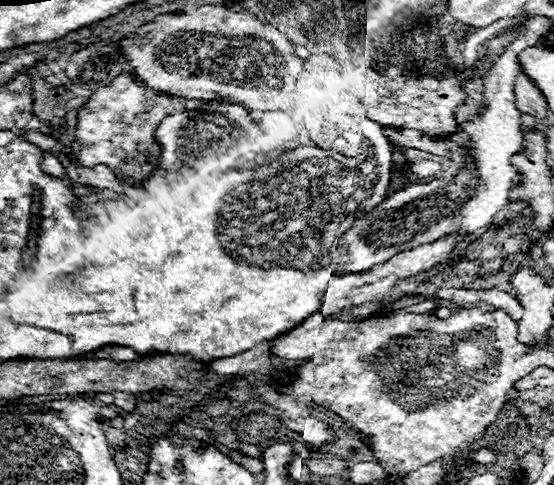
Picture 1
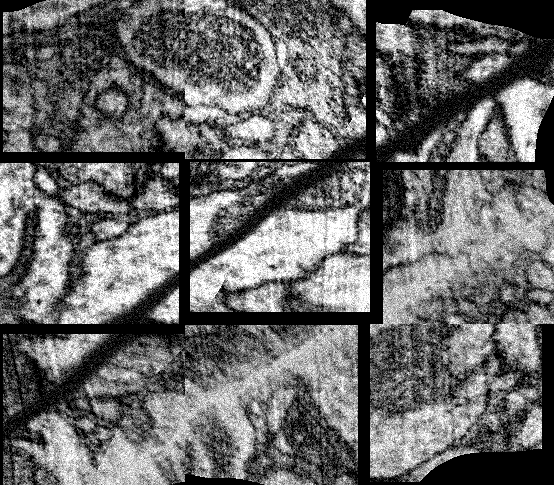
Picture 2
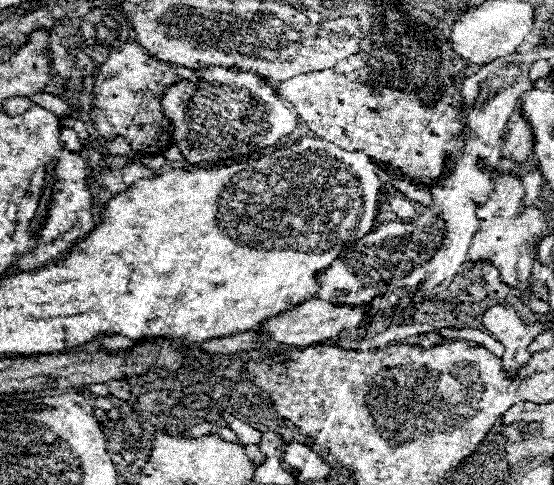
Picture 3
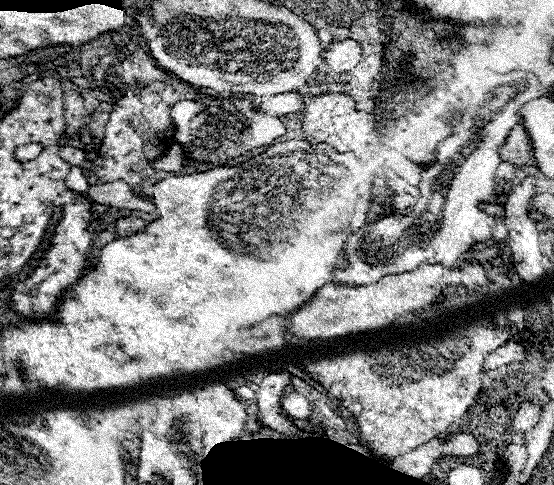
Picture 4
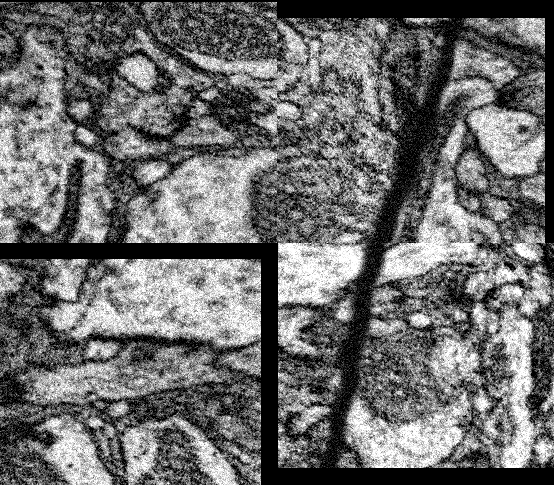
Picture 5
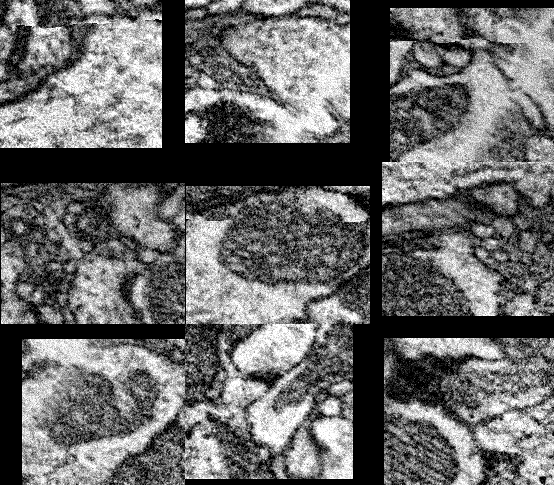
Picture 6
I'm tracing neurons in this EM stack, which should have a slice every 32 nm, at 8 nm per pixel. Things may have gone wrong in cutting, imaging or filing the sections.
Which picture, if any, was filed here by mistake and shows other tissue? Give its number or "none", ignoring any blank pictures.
none

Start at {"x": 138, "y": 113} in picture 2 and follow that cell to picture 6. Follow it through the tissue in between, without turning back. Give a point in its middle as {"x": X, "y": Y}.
{"x": 96, "y": 299}

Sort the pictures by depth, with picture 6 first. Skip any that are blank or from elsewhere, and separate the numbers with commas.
6, 3, 1, 4, 2, 5

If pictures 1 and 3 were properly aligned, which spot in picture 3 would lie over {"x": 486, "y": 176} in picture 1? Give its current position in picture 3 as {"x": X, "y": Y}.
{"x": 452, "y": 229}

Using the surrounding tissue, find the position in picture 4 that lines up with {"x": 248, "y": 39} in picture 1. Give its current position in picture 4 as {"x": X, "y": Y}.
{"x": 258, "y": 26}

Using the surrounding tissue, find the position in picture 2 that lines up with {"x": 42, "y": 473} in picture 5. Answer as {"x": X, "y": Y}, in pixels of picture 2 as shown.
{"x": 37, "y": 479}

